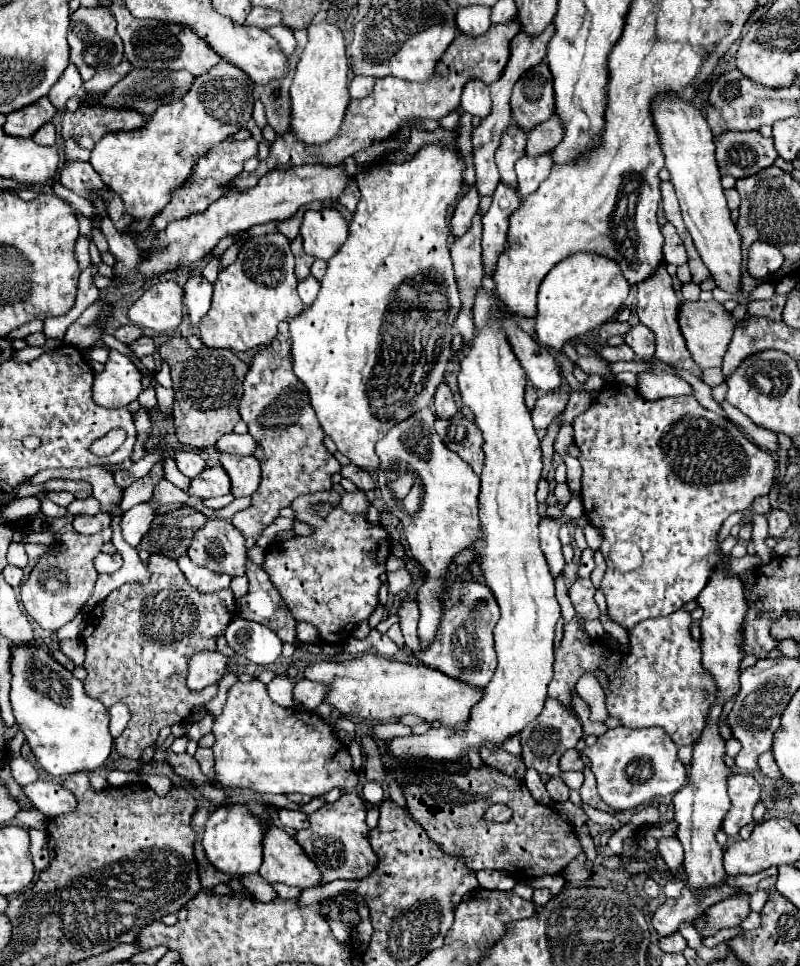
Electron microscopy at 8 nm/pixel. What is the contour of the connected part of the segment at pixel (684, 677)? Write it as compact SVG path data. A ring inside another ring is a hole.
M576 579L576 583L570 587L570 599L576 607L576 617L564 625L564 639L560 647L556 649L556 663L554 663L554 677L548 685L548 697L558 699L560 703L566 703L572 707L570 691L574 689L576 681L586 673L592 671L606 693L606 705L610 717L618 717L622 725L626 727L664 727L666 733L676 741L678 745L678 757L680 761L688 767L690 763L690 751L694 745L694 739L698 737L698 731L702 729L704 717L706 717L706 703L710 703L710 679L702 675L702 661L700 661L700 641L694 641L690 637L690 613L688 611L676 611L668 617L658 617L658 619L648 619L638 623L634 627L632 635L632 651L622 653L622 651L606 651L606 647L600 645L600 641L590 639L580 627L578 619L598 619L598 605L594 601L594 585L590 579Z

